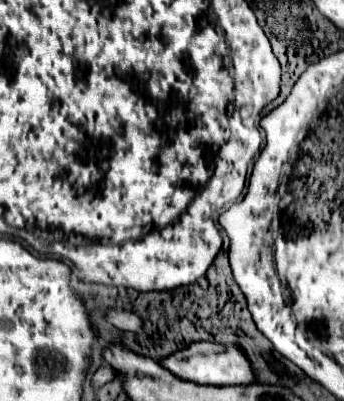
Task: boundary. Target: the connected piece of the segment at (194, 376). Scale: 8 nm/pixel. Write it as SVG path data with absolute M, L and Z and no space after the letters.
M199 341L199 343L191 343L189 347L185 347L177 353L171 353L171 355L159 359L159 363L165 369L169 369L171 373L175 373L175 377L181 377L181 379L193 381L193 383L249 385L253 381L249 361L243 355L243 351L235 345L219 345L219 343L213 343L213 341Z

